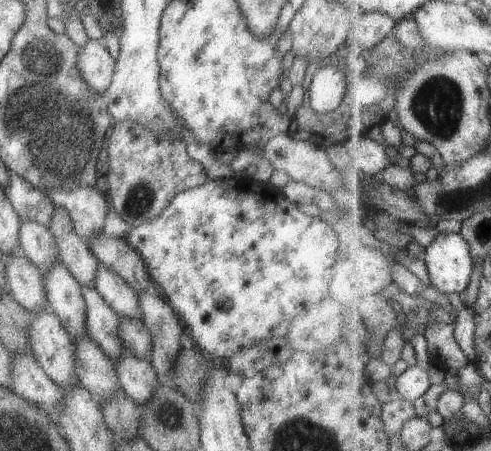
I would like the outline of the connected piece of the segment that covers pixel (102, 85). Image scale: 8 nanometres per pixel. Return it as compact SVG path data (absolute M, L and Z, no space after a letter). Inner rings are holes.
M92 38L81 47L77 56L77 67L93 92L105 96L113 81L116 61L108 49L98 43L98 38Z

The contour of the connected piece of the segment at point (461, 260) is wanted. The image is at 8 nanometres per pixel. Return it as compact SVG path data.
M462 233L441 234L427 240L425 261L432 285L442 293L460 293L470 286L475 258Z

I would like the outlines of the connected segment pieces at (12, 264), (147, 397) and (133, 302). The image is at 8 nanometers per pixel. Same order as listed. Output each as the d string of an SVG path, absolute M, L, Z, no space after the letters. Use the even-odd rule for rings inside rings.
M22 253L5 257L5 277L10 293L32 315L49 309L43 272L28 257Z
M130 353L124 354L119 362L115 365L115 369L121 384L121 388L125 390L125 393L137 404L146 405L147 402L152 400L155 390L160 386L156 381L157 372L153 367L153 364L148 359L140 360Z
M102 264L96 271L95 289L120 317L142 320L139 294L119 274Z

